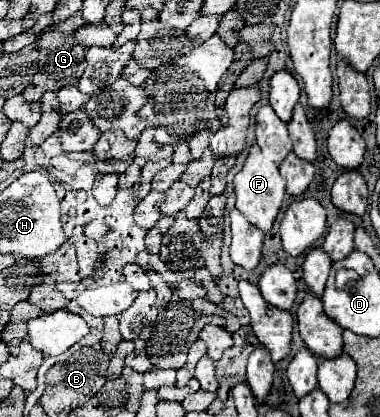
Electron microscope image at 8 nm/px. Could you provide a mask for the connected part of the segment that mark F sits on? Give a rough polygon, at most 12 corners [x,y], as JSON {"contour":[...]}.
{"contour":[[251,147],[233,179],[237,209],[269,233],[285,201],[277,165]]}

